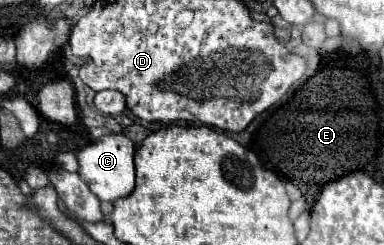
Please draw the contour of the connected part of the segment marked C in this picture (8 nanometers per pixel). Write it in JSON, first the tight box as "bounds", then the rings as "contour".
{"bounds":[76,135,136,201],"contour":[[[106,135],[104,139],[90,143],[76,151],[80,163],[80,177],[90,185],[90,191],[100,201],[116,201],[128,197],[134,191],[134,153],[136,145],[124,135]]]}

